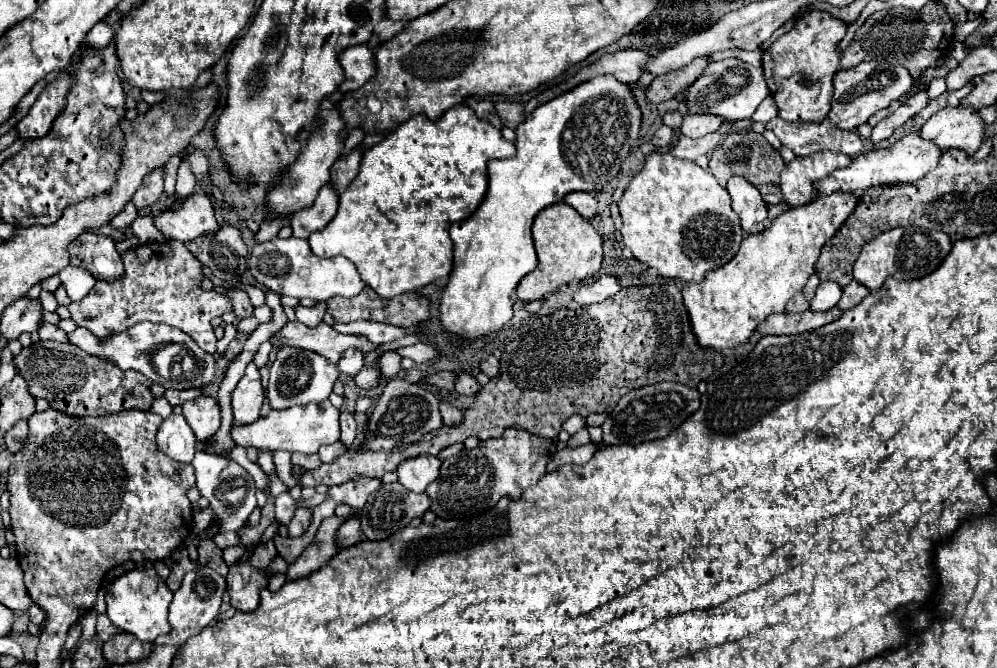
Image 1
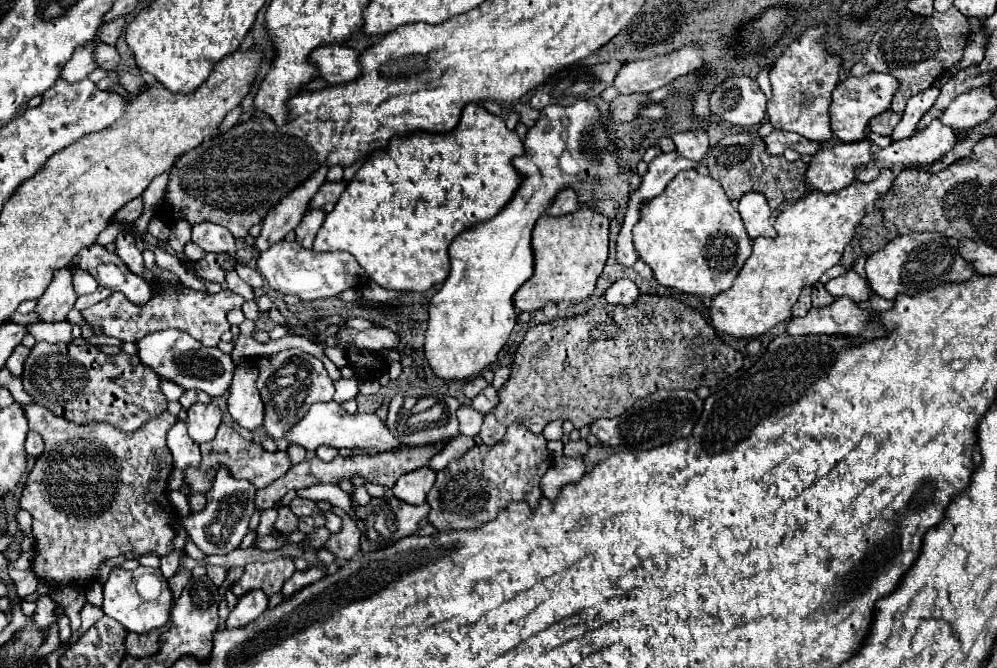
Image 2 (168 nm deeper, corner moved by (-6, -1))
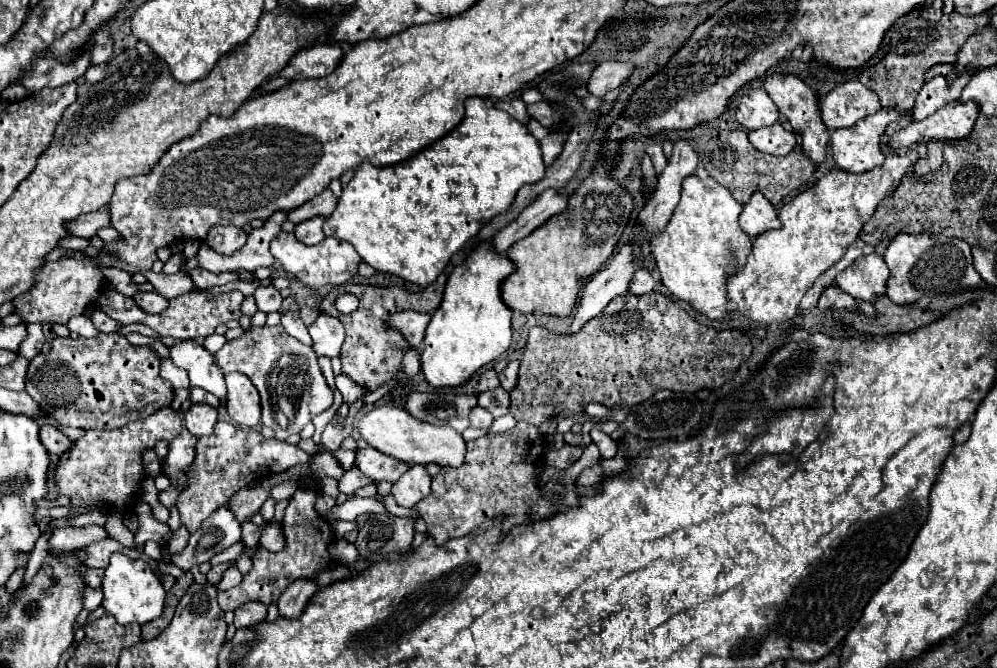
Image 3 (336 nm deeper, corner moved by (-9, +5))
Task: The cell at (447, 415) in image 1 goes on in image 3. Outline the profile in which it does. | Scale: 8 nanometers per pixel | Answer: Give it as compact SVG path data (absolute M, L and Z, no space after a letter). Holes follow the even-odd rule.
M475 407L475 409L471 411L469 419L471 419L471 427L479 427L479 429L489 429L494 421L491 413L485 411L483 407Z

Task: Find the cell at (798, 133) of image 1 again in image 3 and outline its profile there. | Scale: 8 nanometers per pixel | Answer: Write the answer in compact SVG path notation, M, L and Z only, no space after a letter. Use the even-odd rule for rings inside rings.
M779 123L749 131L747 137L757 151L763 151L769 155L787 155L795 147L795 135L791 131L785 131Z

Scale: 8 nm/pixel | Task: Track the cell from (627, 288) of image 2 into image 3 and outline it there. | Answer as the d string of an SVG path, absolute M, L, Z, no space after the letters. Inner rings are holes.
M643 267L643 269L639 269L635 275L633 275L633 279L631 279L631 283L629 283L629 291L631 293L635 293L635 295L645 295L645 293L651 293L653 289L655 289L655 285L657 285L657 281L651 277L651 273Z

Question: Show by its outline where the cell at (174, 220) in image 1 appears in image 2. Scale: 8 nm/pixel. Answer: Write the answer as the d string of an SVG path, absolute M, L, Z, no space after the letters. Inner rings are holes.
M202 221L192 227L192 243L202 247L204 251L212 251L212 253L234 255L234 251L236 251L234 235L226 227L214 225L208 221Z

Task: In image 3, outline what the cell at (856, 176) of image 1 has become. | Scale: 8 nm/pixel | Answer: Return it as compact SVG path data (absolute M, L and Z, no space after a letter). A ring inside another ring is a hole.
M949 101L945 107L935 111L931 117L923 121L911 121L905 129L897 131L891 137L891 147L911 147L921 139L939 139L953 141L967 137L979 117L979 107L973 101Z

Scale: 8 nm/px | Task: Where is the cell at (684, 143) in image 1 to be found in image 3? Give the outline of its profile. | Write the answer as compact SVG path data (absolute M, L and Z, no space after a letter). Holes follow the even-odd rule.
M629 241L625 245L621 245L617 249L615 257L609 259L605 269L595 273L593 279L585 285L585 289L581 293L581 301L575 309L575 317L573 317L573 323L571 323L571 333L581 331L581 327L589 319L597 317L609 305L609 301L613 297L625 293L627 287L629 287L629 279L641 267L643 265L633 259L633 249L629 247Z

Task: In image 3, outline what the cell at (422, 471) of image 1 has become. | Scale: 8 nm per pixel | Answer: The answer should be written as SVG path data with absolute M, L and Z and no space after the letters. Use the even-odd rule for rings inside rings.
M413 465L413 469L409 469L391 489L391 495L401 507L415 507L429 493L431 493L431 479L423 465Z

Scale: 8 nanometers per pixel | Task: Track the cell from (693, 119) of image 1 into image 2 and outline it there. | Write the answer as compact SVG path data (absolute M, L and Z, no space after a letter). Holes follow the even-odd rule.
M702 127L692 129L692 131L674 133L672 139L676 143L676 151L682 153L682 157L688 157L694 161L700 161L704 153L708 151L708 133Z

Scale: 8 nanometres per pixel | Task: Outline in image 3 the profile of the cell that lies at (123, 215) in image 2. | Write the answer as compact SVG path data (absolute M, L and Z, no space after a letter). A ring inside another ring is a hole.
M107 209L103 211L93 211L93 213L85 213L85 215L79 215L77 219L69 221L69 235L75 235L75 237L91 237L95 235L101 227L109 227L109 213Z

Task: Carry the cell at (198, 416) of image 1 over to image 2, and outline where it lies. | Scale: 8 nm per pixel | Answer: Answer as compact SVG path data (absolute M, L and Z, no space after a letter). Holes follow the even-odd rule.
M194 403L188 409L188 433L196 443L204 443L210 441L216 435L216 429L220 425L222 413L220 407L216 403Z

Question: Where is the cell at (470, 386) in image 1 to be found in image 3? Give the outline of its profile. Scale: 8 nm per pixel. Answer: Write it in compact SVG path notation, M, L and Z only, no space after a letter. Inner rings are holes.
M503 387L485 391L479 395L479 405L485 407L493 417L507 415L509 413L509 393Z

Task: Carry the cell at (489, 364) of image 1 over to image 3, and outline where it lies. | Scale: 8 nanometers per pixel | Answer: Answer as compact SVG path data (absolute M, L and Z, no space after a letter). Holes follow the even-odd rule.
M511 361L511 363L499 373L501 387L503 387L505 391L511 391L511 389L517 385L517 369L519 369L519 361Z

